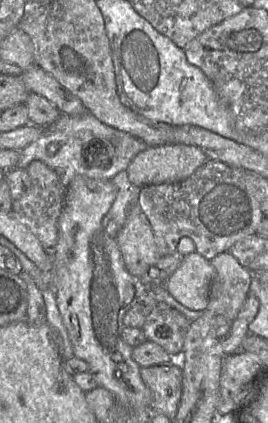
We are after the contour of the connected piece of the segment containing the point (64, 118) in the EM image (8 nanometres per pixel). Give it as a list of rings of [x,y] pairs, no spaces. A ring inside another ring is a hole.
[[[88,111],[81,115],[67,115],[61,113],[55,122],[46,127],[42,127],[42,130],[39,139],[20,150],[20,157],[16,167],[26,169],[33,160],[40,160],[57,173],[61,182],[66,187],[77,175],[96,180],[110,180],[119,172],[126,170],[132,159],[138,153],[149,148],[149,145],[140,138],[104,124]],[[52,143],[57,144],[58,149],[54,155],[49,156],[46,149],[48,145]]]

